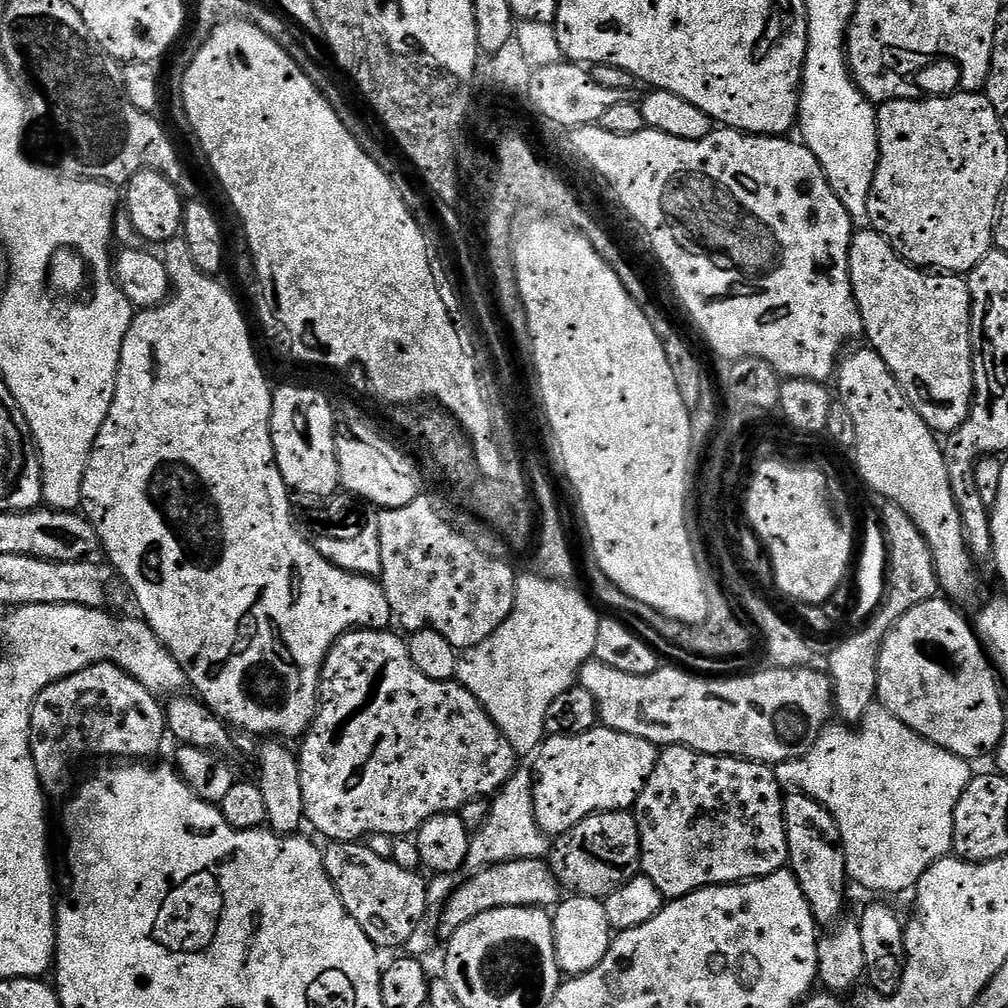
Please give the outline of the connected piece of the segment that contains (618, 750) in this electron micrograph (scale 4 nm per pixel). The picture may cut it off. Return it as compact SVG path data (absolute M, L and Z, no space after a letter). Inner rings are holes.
M603 726L586 730L586 734L548 736L535 753L536 764L534 763L532 782L534 818L541 832L549 838L555 838L578 826L578 822L596 812L622 812L631 809L638 794L642 794L642 786L646 786L650 774L654 774L657 755L657 745L646 738L622 734L618 730Z

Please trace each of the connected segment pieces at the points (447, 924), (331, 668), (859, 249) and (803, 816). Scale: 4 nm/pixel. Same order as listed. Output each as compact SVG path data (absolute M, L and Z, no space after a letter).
M540 858L527 860L507 860L501 864L491 864L489 868L476 870L464 885L453 887L451 896L444 901L440 916L441 937L453 936L470 918L486 914L495 908L542 908L555 909L562 899L560 883Z
M357 628L336 639L336 645L328 651L324 669L320 675L320 698L316 717L303 737L304 745L298 748L300 773L302 774L302 802L307 823L332 842L360 842L363 836L411 837L430 818L447 812L459 813L460 809L475 800L495 797L505 782L514 775L518 767L518 755L513 746L488 717L478 698L455 679L431 680L414 666L410 658L408 640L403 635L395 636L392 630L382 628Z
M871 230L853 235L850 246L850 278L864 323L867 343L890 366L894 378L918 414L937 434L958 430L972 410L972 295L960 274L933 274L908 263L887 238Z
M792 790L784 798L784 825L788 847L787 867L794 878L798 878L798 886L802 886L806 902L810 902L810 914L814 914L817 925L835 925L845 915L844 899L848 896L848 888L850 889L838 822L834 822L826 806L804 792Z

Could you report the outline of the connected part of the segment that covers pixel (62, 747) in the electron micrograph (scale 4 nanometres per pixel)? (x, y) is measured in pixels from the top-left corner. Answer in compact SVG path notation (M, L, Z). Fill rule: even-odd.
M102 663L102 664L91 664L90 666L86 666L86 670L78 670L78 674L70 674L66 678L62 678L58 682L54 682L50 686L46 686L42 690L42 694L38 694L38 698L34 702L34 706L32 707L32 717L30 718L30 750L32 751L32 757L34 758L34 762L36 763L36 769L38 770L38 778L40 779L40 784L43 786L45 793L49 797L52 796L60 796L63 794L64 791L68 788L68 783L72 780L72 764L76 764L79 762L79 760L84 760L87 758L87 756L116 756L112 758L119 758L121 761L124 762L144 762L147 761L149 758L155 757L152 756L155 754L156 751L160 748L160 743L163 742L164 736L166 737L166 708L163 703L159 704L157 697L152 693L152 691L149 690L146 686L142 686L142 682L138 682L133 678L132 675L130 675L129 672L123 672L122 669L118 667L117 664L110 664L110 663Z

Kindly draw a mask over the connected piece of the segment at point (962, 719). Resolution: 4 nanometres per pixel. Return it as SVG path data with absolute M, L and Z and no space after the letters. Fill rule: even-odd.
M937 598L927 600L918 606L914 606L914 610L907 612L896 625L888 631L888 637L884 640L884 645L880 651L878 658L878 682L876 683L876 695L879 703L883 704L886 710L890 710L890 714L894 714L894 718L898 718L902 722L906 722L906 726L910 726L910 730L914 730L922 738L926 738L930 742L934 742L942 750L950 750L950 754L954 754L958 758L969 762L977 762L983 756L991 757L996 749L1000 747L1002 738L1006 735L1004 728L1004 700L1000 697L998 685L998 676L994 671L993 665L990 663L985 651L984 645L980 643L980 637L976 635L973 625L955 608L947 599Z

